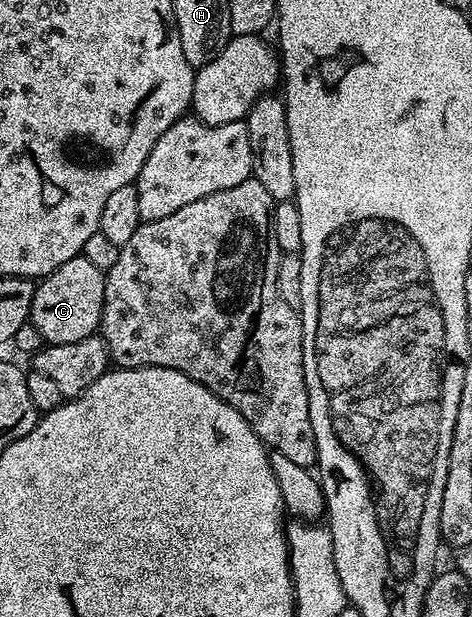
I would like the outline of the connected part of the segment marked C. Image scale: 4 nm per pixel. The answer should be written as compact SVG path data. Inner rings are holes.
M81 256L68 260L35 285L29 322L40 332L43 343L76 344L101 327L105 287L106 275L96 264Z

